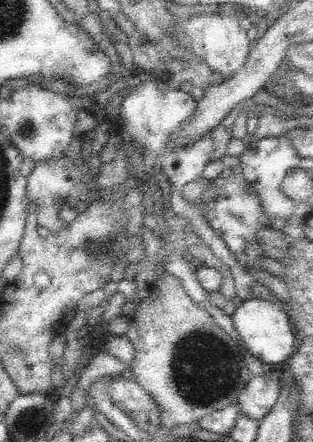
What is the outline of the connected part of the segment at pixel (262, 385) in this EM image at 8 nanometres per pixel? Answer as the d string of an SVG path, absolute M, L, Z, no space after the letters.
M267 375L252 377L237 397L240 411L245 417L260 422L277 403L280 381Z

